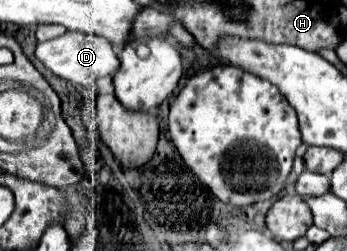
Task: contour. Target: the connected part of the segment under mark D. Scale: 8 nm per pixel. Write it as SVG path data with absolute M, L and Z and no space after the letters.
M65 32L63 36L47 42L39 42L35 50L37 58L59 78L69 80L71 84L81 84L85 88L93 88L99 78L109 76L117 66L119 60L111 48L111 42L103 36L95 34L79 34L79 32Z

